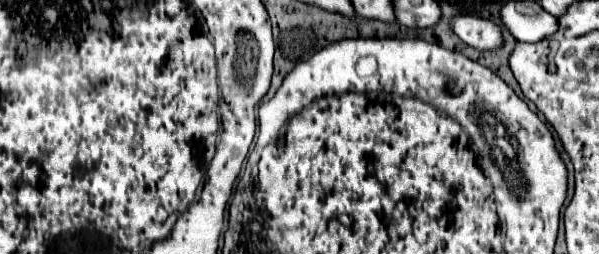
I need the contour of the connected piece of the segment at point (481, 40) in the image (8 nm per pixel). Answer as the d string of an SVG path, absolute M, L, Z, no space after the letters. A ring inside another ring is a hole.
M479 16L453 18L453 32L477 50L497 50L503 46L503 26Z

